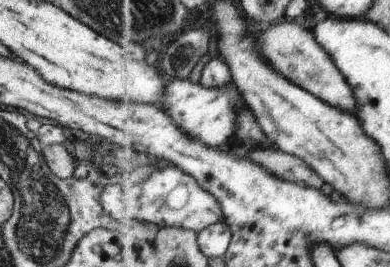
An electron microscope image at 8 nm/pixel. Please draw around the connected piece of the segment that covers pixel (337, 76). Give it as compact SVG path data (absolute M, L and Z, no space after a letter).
M285 19L259 34L258 45L258 50L273 63L279 73L287 75L287 79L299 83L301 87L307 87L307 91L315 91L315 95L323 95L323 99L327 99L327 103L335 103L335 107L357 111L355 89L349 85L347 77L337 67L329 51L318 43L313 31Z

